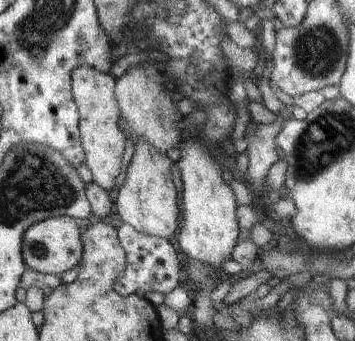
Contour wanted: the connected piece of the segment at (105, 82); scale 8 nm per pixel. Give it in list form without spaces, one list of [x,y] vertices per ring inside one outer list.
[[[79,65],[72,73],[72,95],[79,113],[80,139],[85,155],[85,165],[92,173],[95,184],[111,193],[119,173],[121,157],[125,150],[126,135],[119,128],[119,107],[115,101],[114,78],[108,73],[99,73],[89,65]]]

